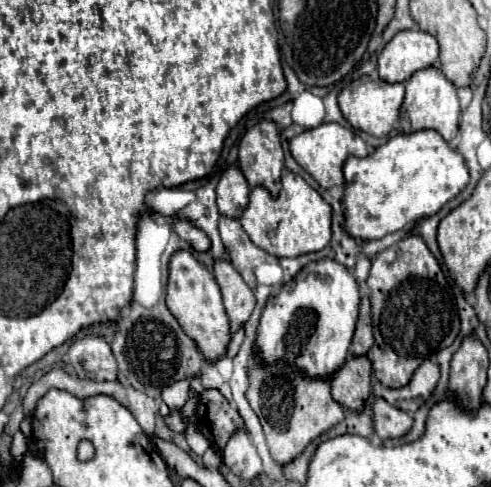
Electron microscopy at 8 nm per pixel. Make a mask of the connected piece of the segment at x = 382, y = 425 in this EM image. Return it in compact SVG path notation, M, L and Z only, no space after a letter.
M377 399L371 409L373 409L373 431L381 439L403 437L413 425L413 419L407 413L389 405L385 399Z

